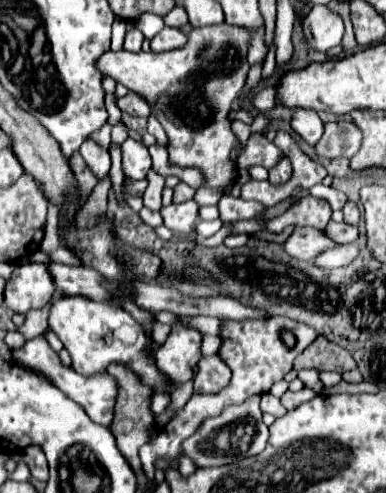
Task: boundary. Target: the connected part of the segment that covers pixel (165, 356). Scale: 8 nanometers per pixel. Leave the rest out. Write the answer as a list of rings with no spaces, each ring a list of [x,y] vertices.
[[[180,324],[172,326],[168,340],[156,352],[158,370],[162,370],[162,374],[166,374],[170,382],[178,382],[180,386],[192,380],[192,366],[196,366],[200,360],[200,340],[200,332],[186,330]]]

